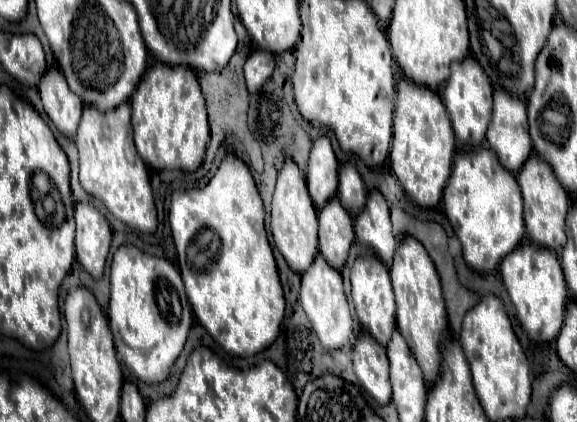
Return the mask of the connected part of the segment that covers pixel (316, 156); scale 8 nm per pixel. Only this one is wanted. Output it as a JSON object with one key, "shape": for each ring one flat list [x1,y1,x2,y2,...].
{"shape":[[320,136,312,146,306,168,306,184,308,184,308,194,316,208,322,208,326,200,336,196,338,162,332,144,326,136]]}

